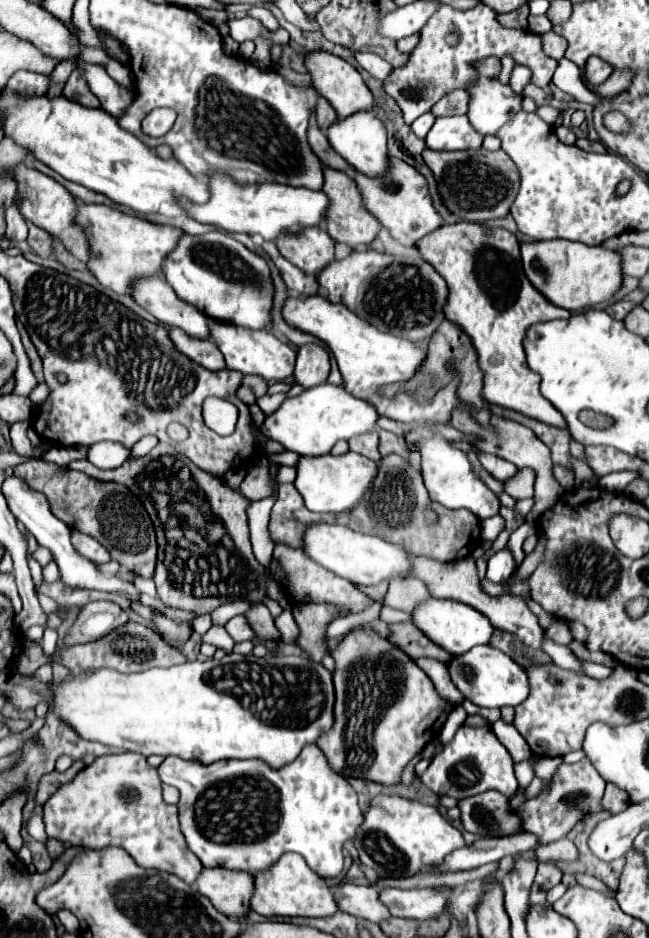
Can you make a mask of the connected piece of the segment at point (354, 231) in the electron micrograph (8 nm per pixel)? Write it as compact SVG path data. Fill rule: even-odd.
M325 167L323 171L325 171L325 175L323 175L325 183L323 183L321 191L325 191L327 197L329 197L325 231L329 233L329 237L333 237L333 241L345 243L351 249L361 249L363 245L369 245L377 237L377 233L381 229L381 223L371 213L367 213L367 209L361 205L361 195L355 187L355 181L347 173L331 169L331 167Z

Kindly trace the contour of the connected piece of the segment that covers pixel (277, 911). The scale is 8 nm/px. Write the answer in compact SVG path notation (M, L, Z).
M285 853L279 857L279 861L269 865L269 869L253 873L253 895L251 895L249 905L253 911L257 911L265 917L275 917L275 915L327 917L337 911L337 903L333 901L325 879L321 879L317 873L313 873L307 867L305 859L297 853Z

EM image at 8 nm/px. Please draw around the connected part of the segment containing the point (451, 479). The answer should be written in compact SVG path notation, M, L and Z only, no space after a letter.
M415 427L415 431L423 437L423 447L421 447L421 471L425 479L425 487L431 495L433 501L441 503L443 507L449 509L469 509L473 511L481 521L487 517L493 517L499 513L499 499L497 495L473 475L471 465L467 461L467 455L461 453L459 449L451 447L447 439L441 435L429 431L427 427Z

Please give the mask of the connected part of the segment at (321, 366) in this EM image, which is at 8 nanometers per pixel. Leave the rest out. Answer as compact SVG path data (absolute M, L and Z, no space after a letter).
M315 343L299 347L293 377L295 383L299 383L305 389L325 383L329 377L329 353Z

